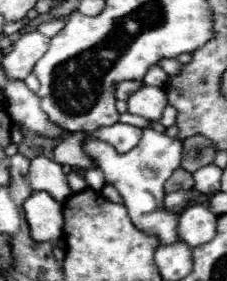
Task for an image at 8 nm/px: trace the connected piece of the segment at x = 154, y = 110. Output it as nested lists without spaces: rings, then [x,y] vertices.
[[[143,84],[139,90],[135,90],[127,98],[127,106],[129,106],[131,114],[143,116],[147,120],[159,120],[163,114],[163,108],[167,106],[165,92],[163,92],[163,88]]]

